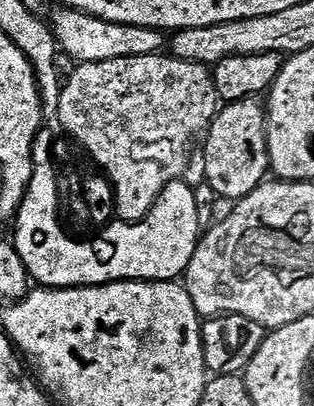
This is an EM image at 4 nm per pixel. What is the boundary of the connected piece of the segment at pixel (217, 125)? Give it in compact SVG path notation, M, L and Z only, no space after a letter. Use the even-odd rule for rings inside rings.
M248 97L220 106L205 131L207 144L203 147L203 175L208 185L223 199L243 199L264 182L269 171L265 111L255 102L254 98Z

